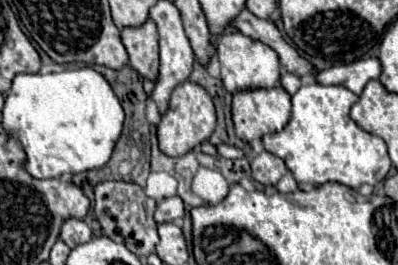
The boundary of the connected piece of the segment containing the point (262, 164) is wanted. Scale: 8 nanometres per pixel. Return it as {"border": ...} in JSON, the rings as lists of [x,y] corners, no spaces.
{"border":[[[266,150],[252,156],[250,164],[252,164],[252,176],[260,184],[276,184],[288,172],[284,160]]]}

